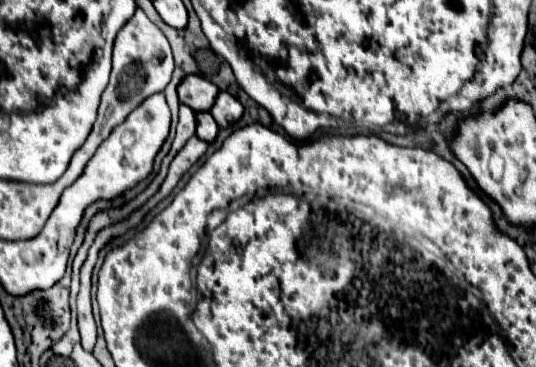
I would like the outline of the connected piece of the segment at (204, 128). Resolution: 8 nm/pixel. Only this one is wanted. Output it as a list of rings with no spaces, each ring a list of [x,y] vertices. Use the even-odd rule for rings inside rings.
[[[199,111],[195,113],[195,117],[197,117],[197,137],[211,143],[219,131],[219,125],[215,123],[209,111]]]

